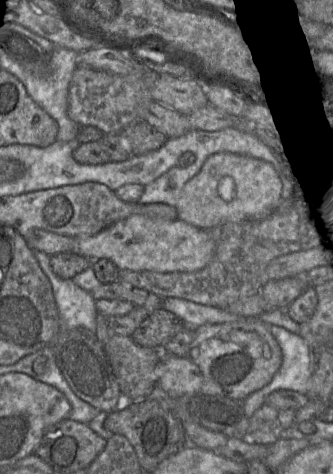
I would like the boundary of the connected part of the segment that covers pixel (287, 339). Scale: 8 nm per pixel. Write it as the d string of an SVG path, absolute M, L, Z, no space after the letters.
M265 324L281 349L282 364L266 386L241 401L249 419L274 391L292 390L306 395L310 389L310 350L307 342L282 327Z

